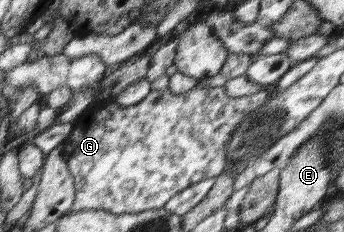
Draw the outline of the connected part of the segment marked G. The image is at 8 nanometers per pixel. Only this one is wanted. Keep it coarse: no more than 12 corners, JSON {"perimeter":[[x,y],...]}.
{"perimeter":[[272,89],[93,103],[61,143],[68,215],[160,209],[227,168]]}

